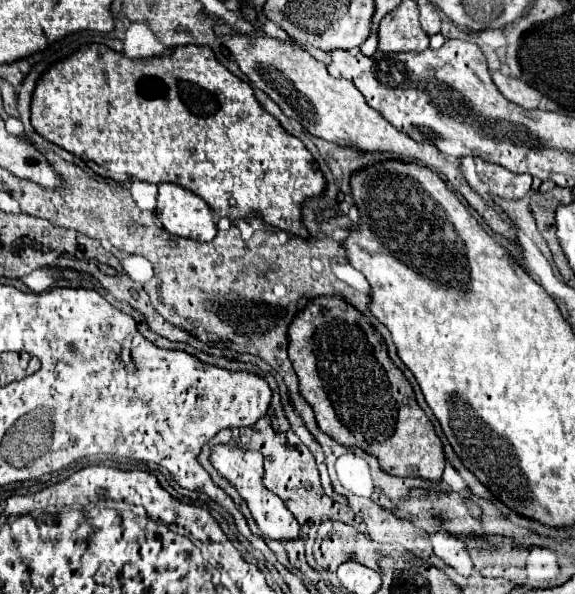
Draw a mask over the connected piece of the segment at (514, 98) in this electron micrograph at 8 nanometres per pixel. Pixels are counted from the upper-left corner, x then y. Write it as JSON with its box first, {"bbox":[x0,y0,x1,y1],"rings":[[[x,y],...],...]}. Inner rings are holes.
{"bbox":[492,72,542,110],"rings":[[[494,72],[492,74],[494,78],[494,84],[498,86],[498,90],[502,92],[502,96],[526,110],[534,110],[540,106],[540,100],[542,100],[542,94],[532,88],[530,84],[526,84],[524,80],[520,78],[508,78],[508,76],[502,76],[500,72]]]}

